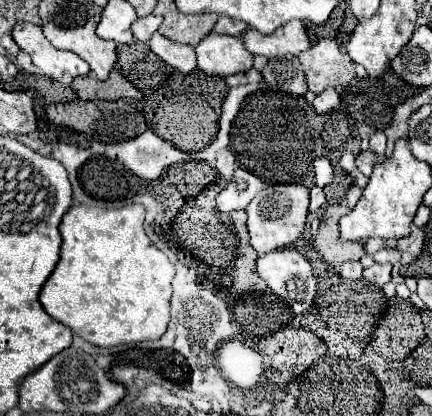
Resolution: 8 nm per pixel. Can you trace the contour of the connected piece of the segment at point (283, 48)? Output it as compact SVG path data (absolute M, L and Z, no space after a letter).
M288 21L272 35L260 35L254 29L248 29L242 33L242 39L250 41L244 41L246 45L250 45L250 51L256 51L256 55L264 55L268 59L282 55L300 55L310 47L302 21Z

